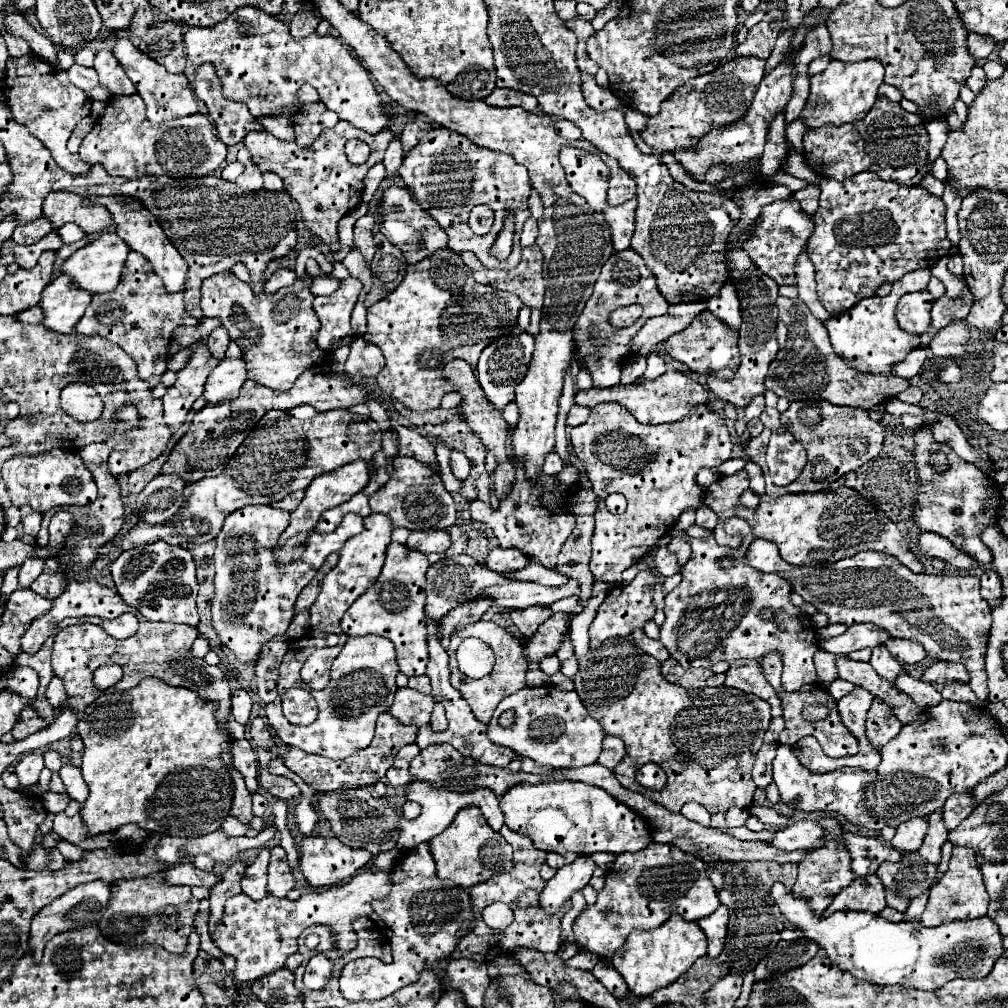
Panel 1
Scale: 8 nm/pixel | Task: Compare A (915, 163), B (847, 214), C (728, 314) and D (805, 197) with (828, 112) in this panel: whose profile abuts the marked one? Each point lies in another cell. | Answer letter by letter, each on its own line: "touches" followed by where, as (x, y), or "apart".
A: touches (844, 123)
B: apart
C: apart
D: apart

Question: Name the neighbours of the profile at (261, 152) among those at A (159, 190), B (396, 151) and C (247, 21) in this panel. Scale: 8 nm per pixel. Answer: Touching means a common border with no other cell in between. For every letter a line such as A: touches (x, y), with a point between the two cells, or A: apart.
A: touches (296, 203)
B: touches (386, 149)
C: touches (357, 127)

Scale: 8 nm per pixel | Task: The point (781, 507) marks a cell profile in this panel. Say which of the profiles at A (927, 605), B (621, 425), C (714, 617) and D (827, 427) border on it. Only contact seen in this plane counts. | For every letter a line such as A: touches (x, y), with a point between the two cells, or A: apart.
A: touches (839, 559)
B: touches (702, 496)
C: touches (746, 521)
D: touches (795, 493)

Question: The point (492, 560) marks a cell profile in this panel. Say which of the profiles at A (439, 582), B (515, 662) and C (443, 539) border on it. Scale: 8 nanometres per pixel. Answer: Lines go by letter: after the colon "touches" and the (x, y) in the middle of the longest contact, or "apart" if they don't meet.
A: touches (492, 569)
B: apart
C: apart

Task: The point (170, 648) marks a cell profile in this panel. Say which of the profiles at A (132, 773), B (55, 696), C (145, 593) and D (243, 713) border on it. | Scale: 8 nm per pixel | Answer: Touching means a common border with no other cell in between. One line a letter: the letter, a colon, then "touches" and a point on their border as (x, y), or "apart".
A: touches (164, 683)
B: touches (64, 689)
C: touches (161, 621)
D: touches (231, 703)

